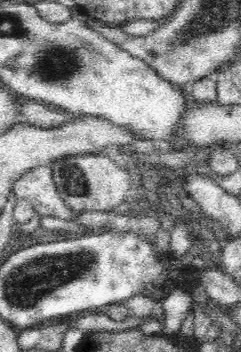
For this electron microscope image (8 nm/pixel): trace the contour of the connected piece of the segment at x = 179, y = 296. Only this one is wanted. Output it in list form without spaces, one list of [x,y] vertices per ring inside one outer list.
[[[172,289],[159,300],[164,309],[161,319],[161,334],[180,335],[184,320],[190,318],[188,314],[191,314],[194,299],[195,295],[192,292]]]

